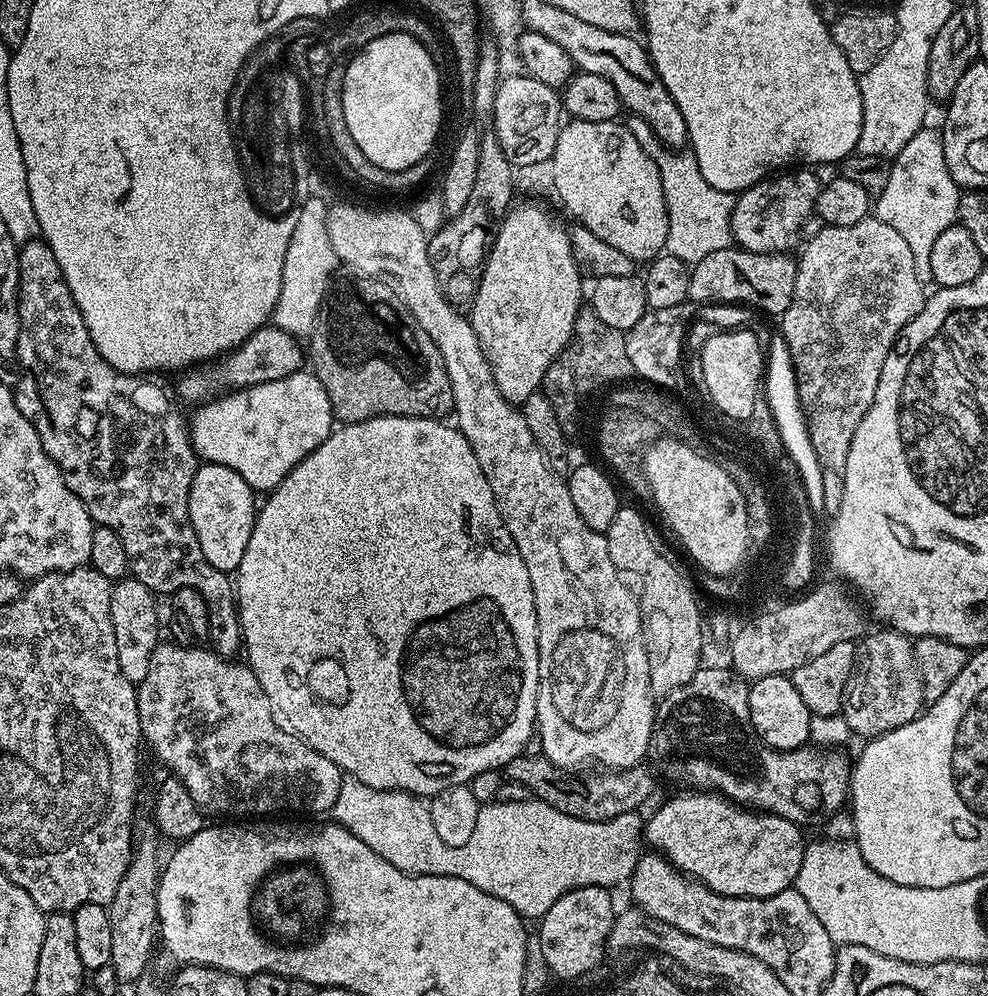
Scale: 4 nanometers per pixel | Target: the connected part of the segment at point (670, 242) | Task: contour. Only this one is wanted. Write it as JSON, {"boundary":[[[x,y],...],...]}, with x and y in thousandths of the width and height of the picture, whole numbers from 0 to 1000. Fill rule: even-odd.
{"boundary":[[[637,115],[635,119],[634,128],[638,135],[642,135],[642,139],[646,139],[646,147],[650,147],[654,155],[658,155],[670,179],[670,195],[674,199],[676,216],[672,253],[699,267],[715,259],[715,255],[723,255],[723,251],[738,248],[742,244],[741,212],[745,206],[745,197],[740,193],[723,191],[723,187],[715,183],[713,173],[699,152],[673,149],[662,135],[658,122],[654,122],[649,116]]]}

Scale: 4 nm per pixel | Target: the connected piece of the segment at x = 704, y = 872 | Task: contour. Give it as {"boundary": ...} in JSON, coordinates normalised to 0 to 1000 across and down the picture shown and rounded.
{"boundary":[[[696,793],[692,799],[676,803],[654,823],[654,843],[667,853],[672,862],[687,871],[694,880],[707,884],[719,894],[736,900],[775,902],[803,891],[812,869],[816,842],[811,828],[800,825],[783,815],[766,815],[741,806],[735,799],[716,793]]]}

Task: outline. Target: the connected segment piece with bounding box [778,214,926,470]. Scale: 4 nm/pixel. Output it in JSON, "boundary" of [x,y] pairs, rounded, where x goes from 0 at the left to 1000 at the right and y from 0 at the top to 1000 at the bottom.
{"boundary":[[[880,215],[872,223],[864,223],[864,227],[834,227],[831,230],[818,246],[817,244],[813,246],[814,254],[808,257],[804,295],[800,307],[788,318],[787,333],[794,337],[796,347],[800,351],[800,359],[803,360],[808,400],[814,414],[820,444],[823,445],[833,469],[850,472],[854,469],[856,458],[860,456],[860,444],[864,440],[864,432],[868,432],[877,412],[881,412],[885,404],[885,392],[889,392],[889,380],[893,380],[893,367],[897,367],[897,359],[906,350],[912,331],[935,310],[937,286],[929,279],[929,271],[925,271],[925,255],[921,255],[921,247],[913,240],[913,235],[909,235],[909,231],[904,231],[902,227],[897,227],[897,223],[888,221],[886,216]]]}

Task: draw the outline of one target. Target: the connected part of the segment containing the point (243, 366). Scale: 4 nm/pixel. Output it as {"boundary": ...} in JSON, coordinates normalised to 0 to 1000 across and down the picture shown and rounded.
{"boundary":[[[276,325],[267,326],[227,358],[185,372],[180,380],[180,396],[190,404],[203,406],[232,392],[294,379],[297,374],[305,372],[306,363],[308,361],[309,364],[310,361],[309,356],[308,359],[306,357],[303,345],[303,340],[293,333]]]}

